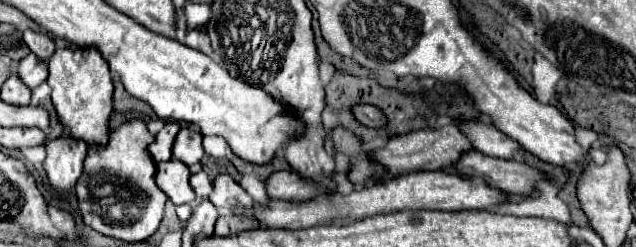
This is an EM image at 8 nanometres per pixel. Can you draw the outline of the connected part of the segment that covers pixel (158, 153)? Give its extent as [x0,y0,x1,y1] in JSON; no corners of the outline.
[148,121,180,163]

